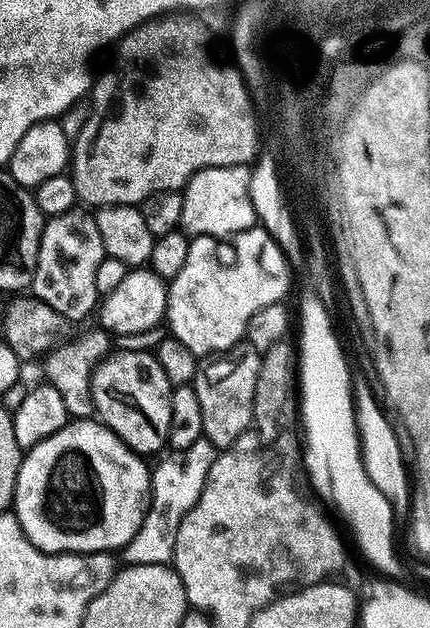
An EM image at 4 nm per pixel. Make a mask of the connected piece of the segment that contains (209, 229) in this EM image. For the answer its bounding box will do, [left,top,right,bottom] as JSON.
[181,165,255,238]

